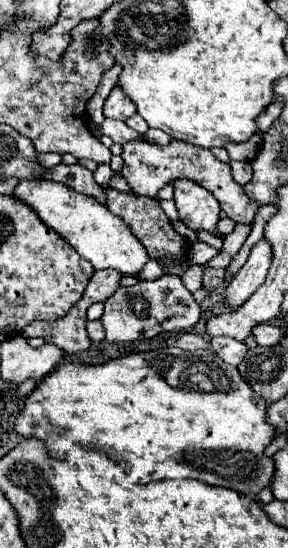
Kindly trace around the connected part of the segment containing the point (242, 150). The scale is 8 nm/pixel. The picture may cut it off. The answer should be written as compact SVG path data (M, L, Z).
M254 134L248 142L226 144L226 150L228 150L228 154L230 154L232 160L248 160L248 162L252 162L254 156L260 150L260 144L262 144L262 136L260 134Z

